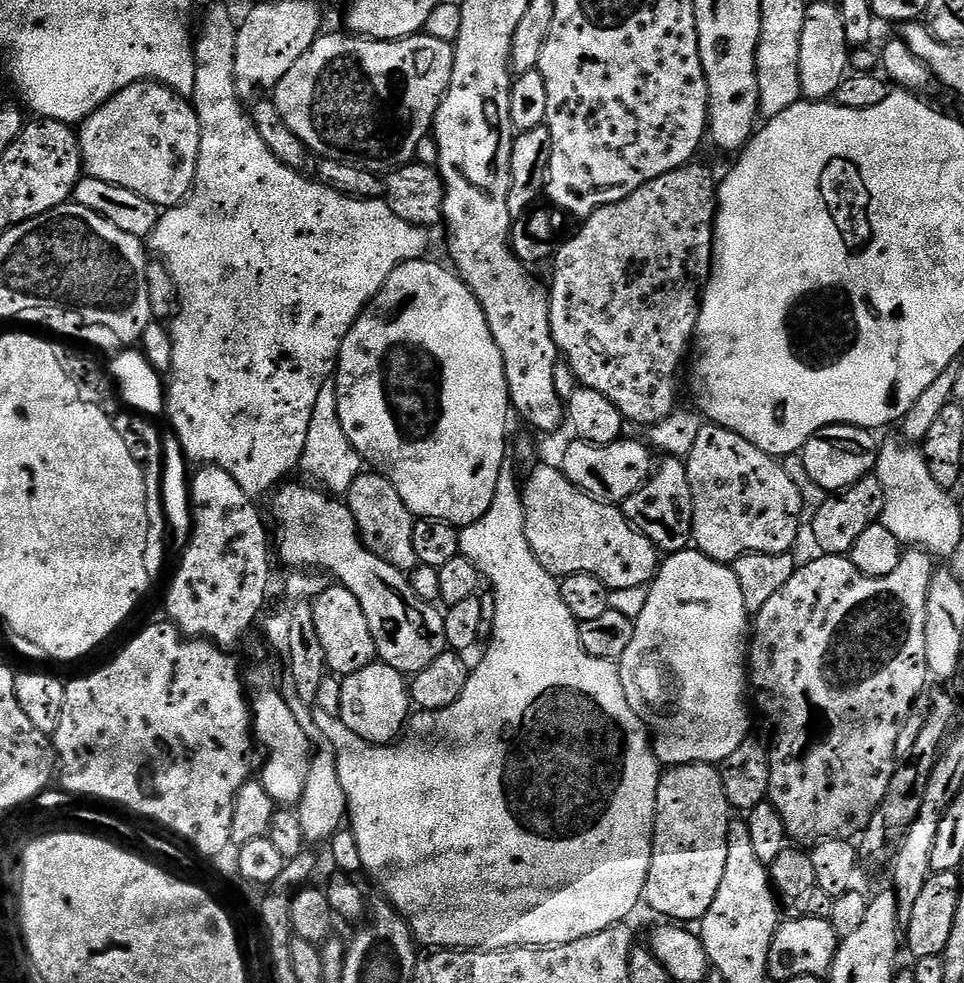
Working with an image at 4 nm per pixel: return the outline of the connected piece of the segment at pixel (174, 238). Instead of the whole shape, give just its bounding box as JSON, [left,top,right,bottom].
[146,4,428,498]

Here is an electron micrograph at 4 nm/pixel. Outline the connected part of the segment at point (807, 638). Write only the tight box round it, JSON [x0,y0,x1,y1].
[748,550,934,846]

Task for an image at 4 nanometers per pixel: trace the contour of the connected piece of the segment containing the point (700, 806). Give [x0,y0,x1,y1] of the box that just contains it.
[643,764,730,922]

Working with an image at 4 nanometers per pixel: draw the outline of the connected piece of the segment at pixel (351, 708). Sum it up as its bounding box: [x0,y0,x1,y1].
[339,662,410,744]

